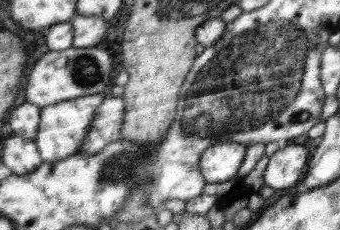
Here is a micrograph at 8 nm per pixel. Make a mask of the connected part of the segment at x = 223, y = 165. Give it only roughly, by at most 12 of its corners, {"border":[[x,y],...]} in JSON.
{"border":[[214,144],[201,156],[206,183],[237,176],[247,145]]}

